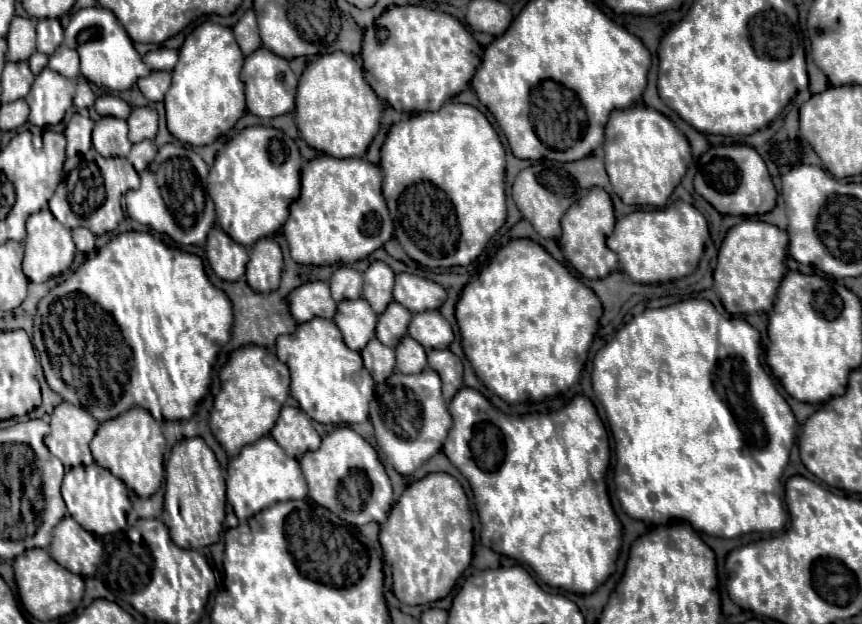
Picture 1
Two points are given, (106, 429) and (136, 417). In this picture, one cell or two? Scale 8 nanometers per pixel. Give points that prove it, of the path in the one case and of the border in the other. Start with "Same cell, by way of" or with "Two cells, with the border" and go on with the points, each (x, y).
Same cell, by way of (121, 421)

